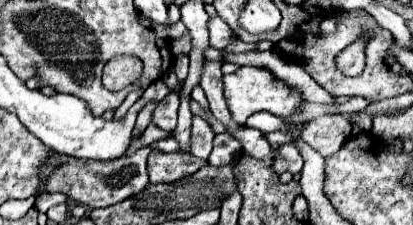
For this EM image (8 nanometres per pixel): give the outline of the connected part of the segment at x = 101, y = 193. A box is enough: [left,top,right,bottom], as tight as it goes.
[40,147,152,209]

